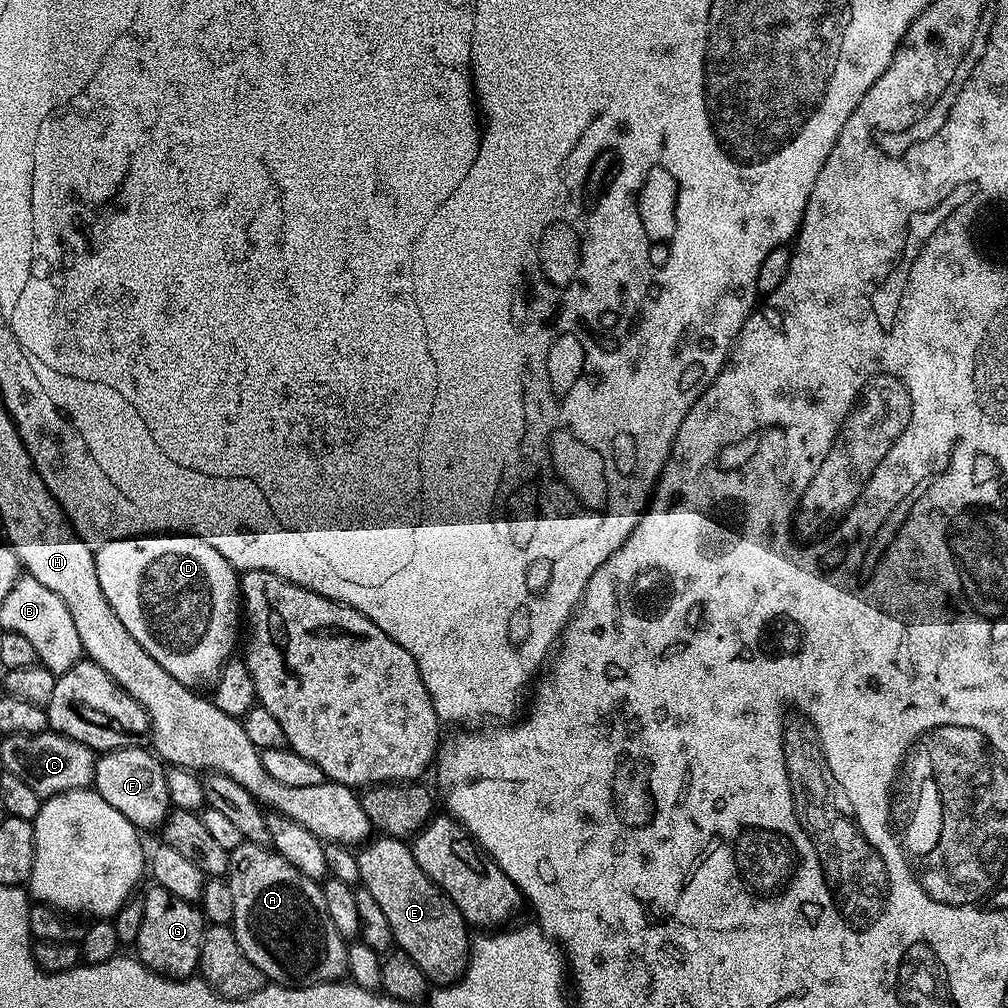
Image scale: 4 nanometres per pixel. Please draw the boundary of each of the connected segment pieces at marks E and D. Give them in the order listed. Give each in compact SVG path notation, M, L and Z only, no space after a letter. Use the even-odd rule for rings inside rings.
M377 835L356 852L360 884L370 890L390 922L399 951L410 954L418 970L436 986L455 984L464 976L470 955L470 925L452 899L418 866L411 847L403 839Z
M145 534L128 536L125 540L108 540L105 544L99 545L95 549L95 553L98 582L102 582L102 594L106 594L106 602L110 602L110 606L114 606L114 614L118 614L118 618L122 618L122 626L126 626L126 630L130 630L130 634L134 634L134 638L138 638L138 646L142 646L142 650L146 650L146 654L150 654L150 658L154 658L154 662L158 662L158 666L162 666L162 670L166 670L166 674L178 678L178 682L182 682L186 687L195 689L196 684L215 685L220 671L224 668L224 663L233 659L235 652L232 651L236 648L236 627L241 627L242 624L240 576L237 569L232 567L231 562L222 558L222 554L218 554L218 550L214 550L214 546L210 546L210 542L187 534Z

